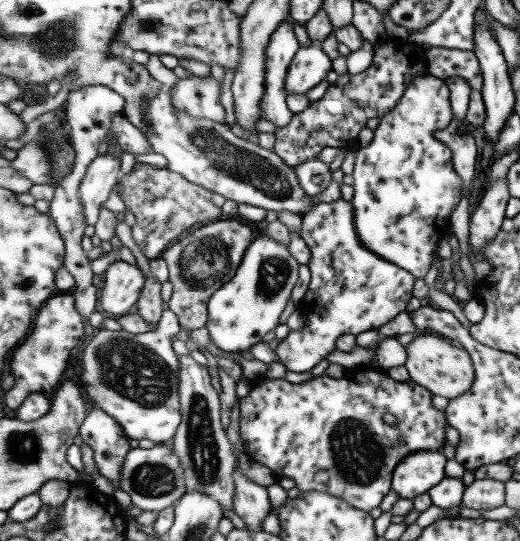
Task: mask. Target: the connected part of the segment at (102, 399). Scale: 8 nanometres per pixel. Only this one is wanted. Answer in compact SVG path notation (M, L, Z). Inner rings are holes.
M172 310L160 312L160 320L156 322L154 332L146 334L130 334L122 330L106 330L98 328L90 342L86 344L82 352L82 372L80 372L80 386L84 386L84 392L88 392L88 402L98 406L104 414L114 418L124 436L130 440L152 440L154 444L164 444L166 440L174 438L174 432L180 424L180 412L178 412L178 356L172 352L170 344L172 338L176 338L180 324Z

